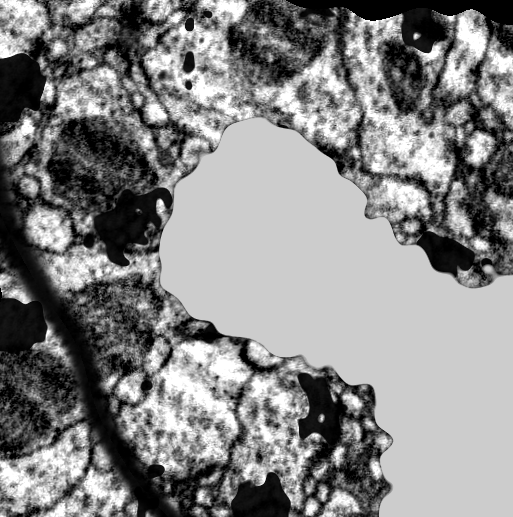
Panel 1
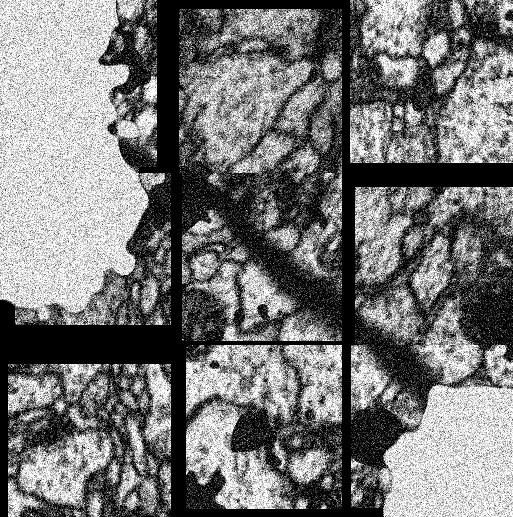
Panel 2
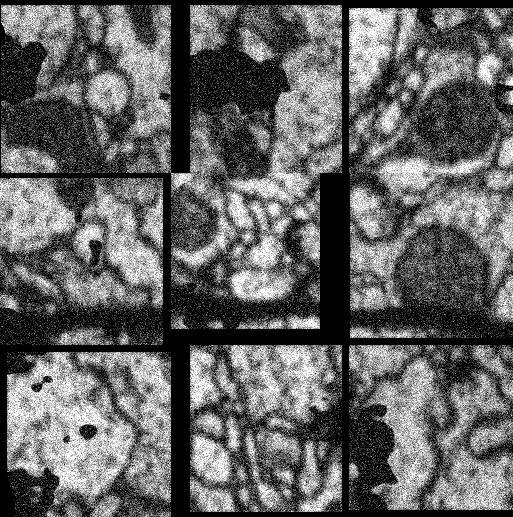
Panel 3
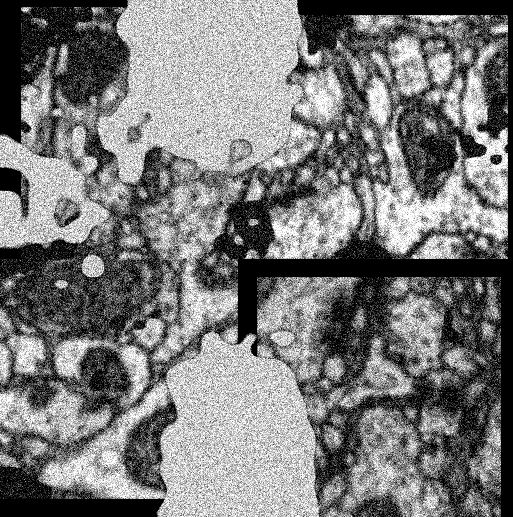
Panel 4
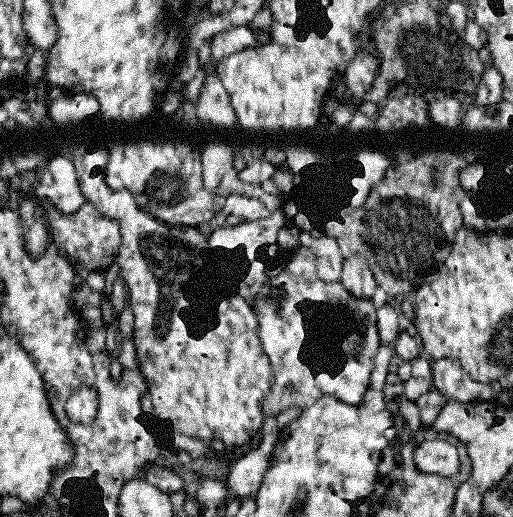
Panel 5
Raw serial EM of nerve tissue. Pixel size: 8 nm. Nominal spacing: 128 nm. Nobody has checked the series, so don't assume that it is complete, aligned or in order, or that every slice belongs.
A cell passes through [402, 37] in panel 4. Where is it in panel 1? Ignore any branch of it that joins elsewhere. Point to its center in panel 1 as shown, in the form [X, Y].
[129, 390]

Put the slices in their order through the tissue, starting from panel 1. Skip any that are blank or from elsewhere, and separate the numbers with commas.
1, 3, 5, 2, 4

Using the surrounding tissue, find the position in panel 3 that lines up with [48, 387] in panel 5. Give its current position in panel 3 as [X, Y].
[103, 388]

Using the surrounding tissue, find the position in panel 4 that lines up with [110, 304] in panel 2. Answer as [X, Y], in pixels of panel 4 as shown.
[339, 106]

